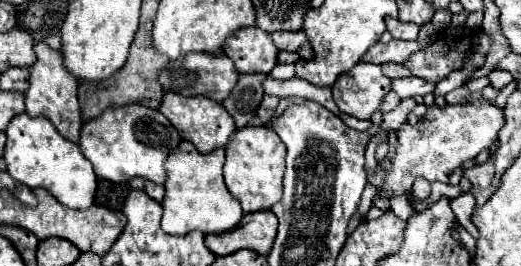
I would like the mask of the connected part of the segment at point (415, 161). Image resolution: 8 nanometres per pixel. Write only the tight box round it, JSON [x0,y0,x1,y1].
[367,99,503,199]

